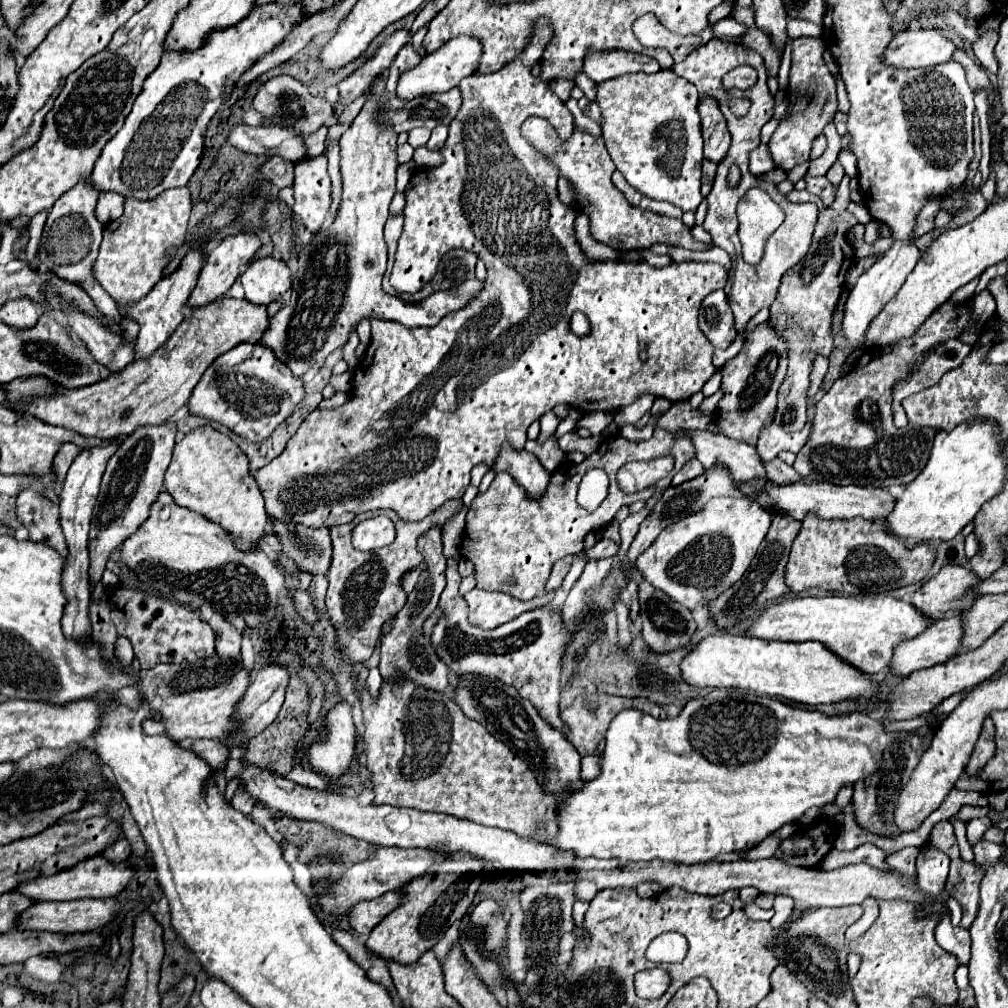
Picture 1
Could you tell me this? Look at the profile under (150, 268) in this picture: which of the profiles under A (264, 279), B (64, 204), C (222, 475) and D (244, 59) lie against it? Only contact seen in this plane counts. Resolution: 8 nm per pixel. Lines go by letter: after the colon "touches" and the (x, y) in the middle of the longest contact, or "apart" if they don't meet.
A: apart
B: touches (94, 276)
C: apart
D: touches (157, 195)

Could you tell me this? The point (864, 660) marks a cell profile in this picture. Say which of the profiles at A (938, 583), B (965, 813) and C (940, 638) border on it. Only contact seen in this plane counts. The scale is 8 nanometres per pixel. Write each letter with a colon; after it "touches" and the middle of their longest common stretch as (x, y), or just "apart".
A: touches (919, 610)
B: apart
C: touches (907, 640)

